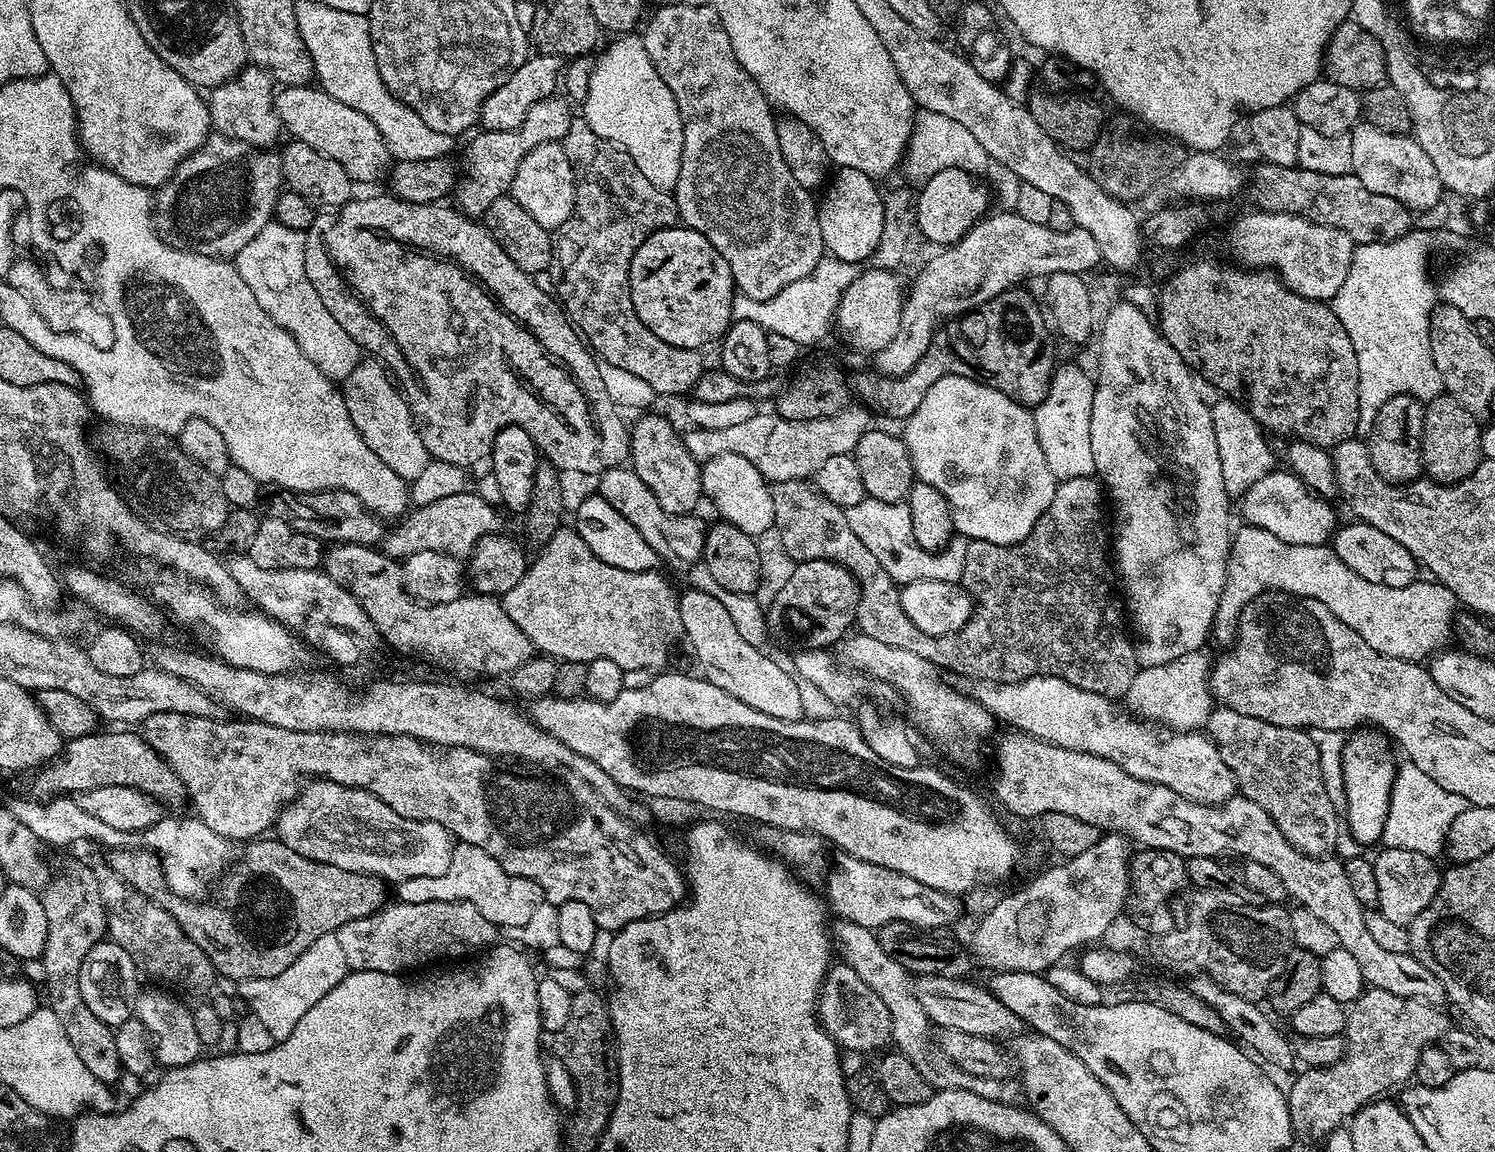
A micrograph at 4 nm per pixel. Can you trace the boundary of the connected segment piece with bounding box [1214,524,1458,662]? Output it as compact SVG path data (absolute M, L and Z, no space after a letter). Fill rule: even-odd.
M1244 524L1237 532L1235 529L1230 540L1228 577L1222 590L1220 605L1216 611L1214 636L1215 639L1217 636L1224 646L1231 645L1234 640L1234 625L1239 621L1240 611L1248 603L1256 596L1269 590L1287 592L1290 596L1314 598L1318 602L1322 602L1322 606L1326 606L1326 610L1330 610L1342 622L1346 622L1346 626L1350 626L1350 630L1354 630L1354 634L1358 634L1358 638L1362 638L1362 642L1366 642L1366 646L1370 646L1370 650L1390 658L1420 662L1431 657L1437 649L1444 646L1439 646L1439 644L1446 643L1448 635L1450 637L1453 635L1454 617L1457 615L1456 608L1458 609L1456 595L1446 585L1433 582L1431 579L1428 580L1420 578L1401 588L1366 582L1366 578L1354 574L1354 570L1350 570L1344 565L1331 547L1294 546L1290 542L1282 542L1282 538L1274 538L1274 534L1270 534L1270 530L1262 530L1253 524Z

